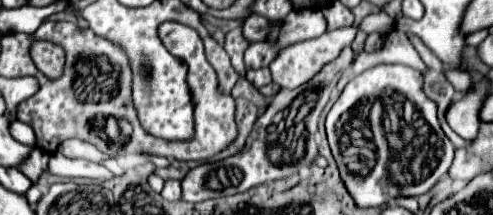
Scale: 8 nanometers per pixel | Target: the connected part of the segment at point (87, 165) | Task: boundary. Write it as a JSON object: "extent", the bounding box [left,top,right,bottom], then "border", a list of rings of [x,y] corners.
{"extent":[48,153,110,179],"border":[[[52,153],[48,171],[58,177],[90,177],[90,179],[108,179],[110,173],[106,167],[86,161],[86,159],[68,159],[62,153]]]}

